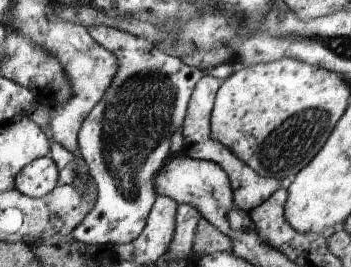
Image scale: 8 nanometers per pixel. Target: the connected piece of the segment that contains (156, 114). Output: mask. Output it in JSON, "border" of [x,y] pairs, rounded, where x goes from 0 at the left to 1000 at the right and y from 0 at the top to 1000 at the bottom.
{"border":[[[265,94],[251,97],[248,109],[254,112],[254,127],[259,127],[291,176],[330,202],[330,213],[339,221],[339,255],[333,258],[330,292],[319,307],[316,330],[296,352],[293,375],[276,390],[274,404],[251,427],[248,449],[239,453],[236,479],[228,483],[225,554],[217,569],[236,592],[251,629],[251,652],[259,655],[274,682],[279,745],[259,794],[239,816],[239,828],[219,846],[202,880],[214,888],[214,899],[251,918],[353,918],[387,899],[407,869],[422,831],[422,816],[430,809],[433,772],[442,764],[447,734],[453,734],[442,712],[442,667],[447,667],[447,652],[453,652],[459,629],[470,622],[470,607],[496,581],[481,558],[481,524],[487,524],[487,506],[510,472],[521,476],[524,442],[530,438],[536,393],[538,382],[544,382],[556,322],[561,322],[570,292],[590,281],[590,273],[575,266],[567,251],[541,251],[513,217],[473,206],[464,191],[453,187],[425,142],[376,131],[370,120],[353,116],[350,109],[305,94]]]}

